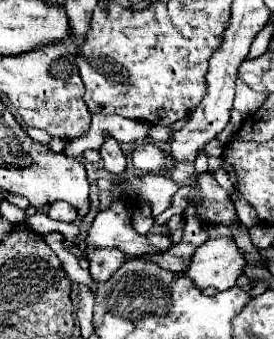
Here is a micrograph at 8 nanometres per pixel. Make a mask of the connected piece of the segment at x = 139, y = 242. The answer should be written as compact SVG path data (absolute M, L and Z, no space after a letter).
M113 202L109 210L99 212L85 238L87 248L117 248L129 256L163 252L171 248L169 236L141 236L131 226L131 216L123 202Z

